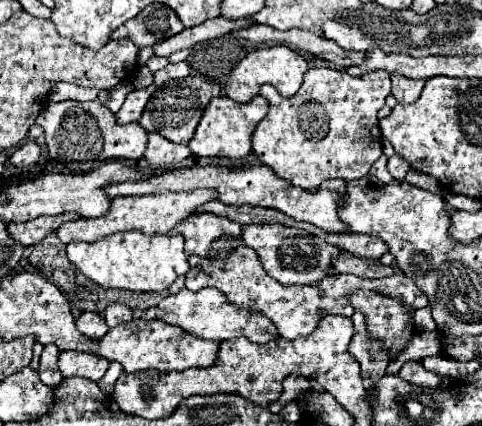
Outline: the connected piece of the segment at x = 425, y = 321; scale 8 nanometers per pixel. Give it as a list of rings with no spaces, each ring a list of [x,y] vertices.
[[[423,307],[423,309],[417,309],[413,313],[413,321],[415,321],[415,327],[419,331],[433,331],[435,329],[435,321],[431,317],[431,309],[429,307]]]

